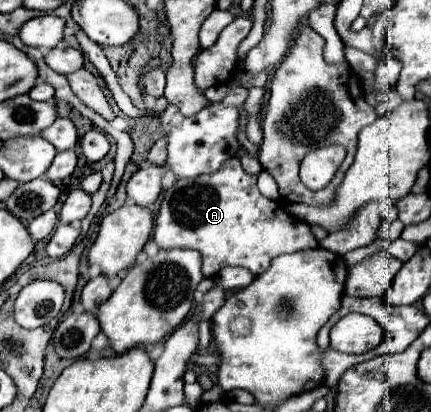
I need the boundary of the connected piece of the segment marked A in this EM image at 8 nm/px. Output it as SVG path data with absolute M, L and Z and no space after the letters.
M238 158L226 160L226 164L222 164L222 168L214 174L176 180L174 186L164 192L152 240L162 250L170 248L198 250L202 254L202 272L206 278L216 276L224 266L244 266L254 276L260 276L268 268L274 256L306 248L318 248L318 240L314 238L310 226L298 218L292 218L278 202L264 198L256 186L256 176L246 174Z

